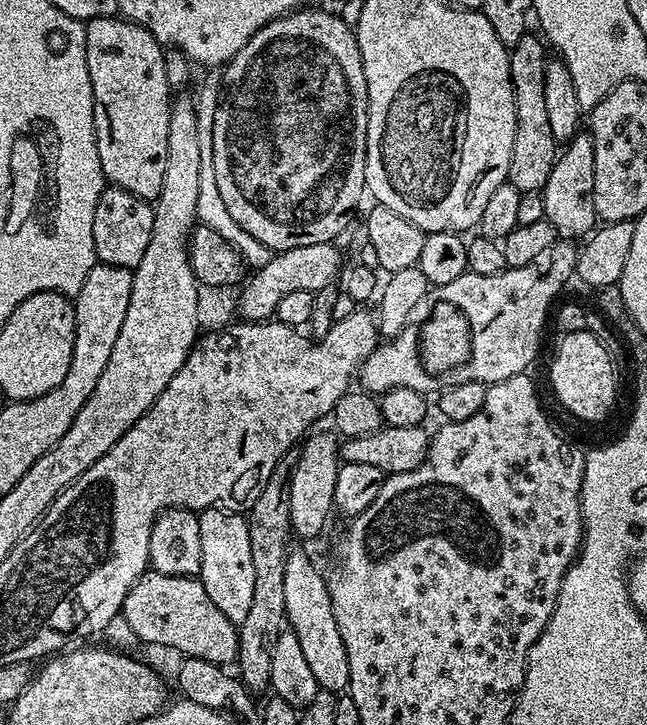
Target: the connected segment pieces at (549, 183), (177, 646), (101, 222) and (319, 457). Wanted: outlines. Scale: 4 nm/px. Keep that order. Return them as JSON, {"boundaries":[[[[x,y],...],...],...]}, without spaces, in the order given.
{"boundaries":[[[[581,130],[563,145],[554,162],[554,170],[550,170],[550,178],[546,178],[542,195],[544,219],[554,226],[559,239],[576,242],[597,227],[598,217],[594,210],[594,142],[591,132]]],[[[151,570],[144,572],[138,578],[138,582],[134,582],[134,586],[130,586],[130,594],[126,594],[124,599],[124,607],[122,614],[126,618],[126,622],[130,622],[130,628],[134,630],[137,641],[144,644],[157,644],[160,648],[173,648],[176,652],[181,652],[181,657],[202,658],[206,662],[214,662],[221,666],[232,666],[237,663],[236,655],[238,654],[238,644],[240,642],[240,633],[237,625],[230,622],[230,618],[226,618],[226,614],[222,614],[222,610],[218,610],[218,606],[214,606],[214,602],[210,602],[210,594],[206,594],[206,586],[202,586],[202,582],[198,578],[191,576],[171,576],[170,574],[162,574],[161,572],[153,572]]],[[[106,186],[98,198],[98,206],[94,206],[94,250],[99,263],[110,266],[136,269],[142,262],[142,254],[146,254],[146,246],[150,246],[150,230],[154,230],[155,207],[149,201],[138,198],[133,192],[127,192],[115,186]]],[[[331,431],[315,432],[299,445],[290,478],[290,522],[292,532],[300,536],[316,536],[327,526],[328,515],[334,512],[334,482],[338,482],[338,470],[342,463],[337,437]]]]}

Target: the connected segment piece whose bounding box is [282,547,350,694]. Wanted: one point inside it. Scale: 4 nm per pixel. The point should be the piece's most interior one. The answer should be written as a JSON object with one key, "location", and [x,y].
{"location":[310,613]}

